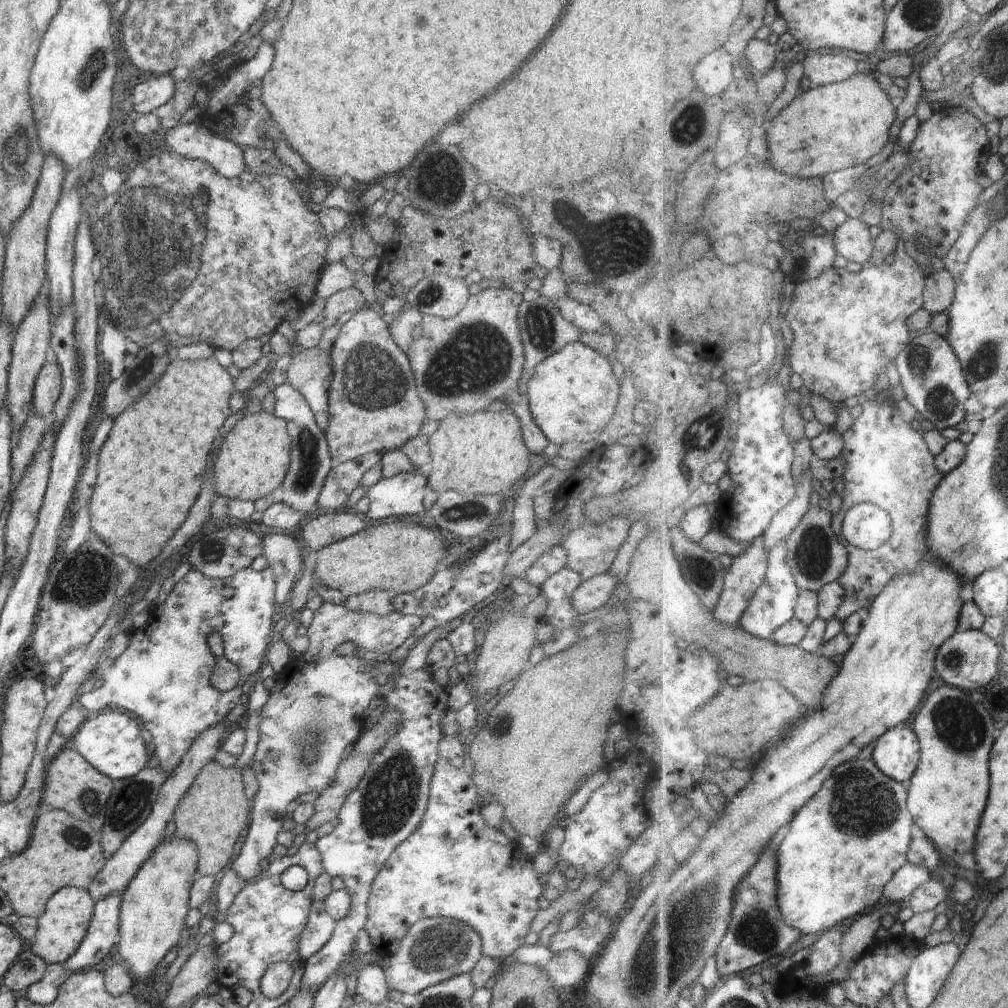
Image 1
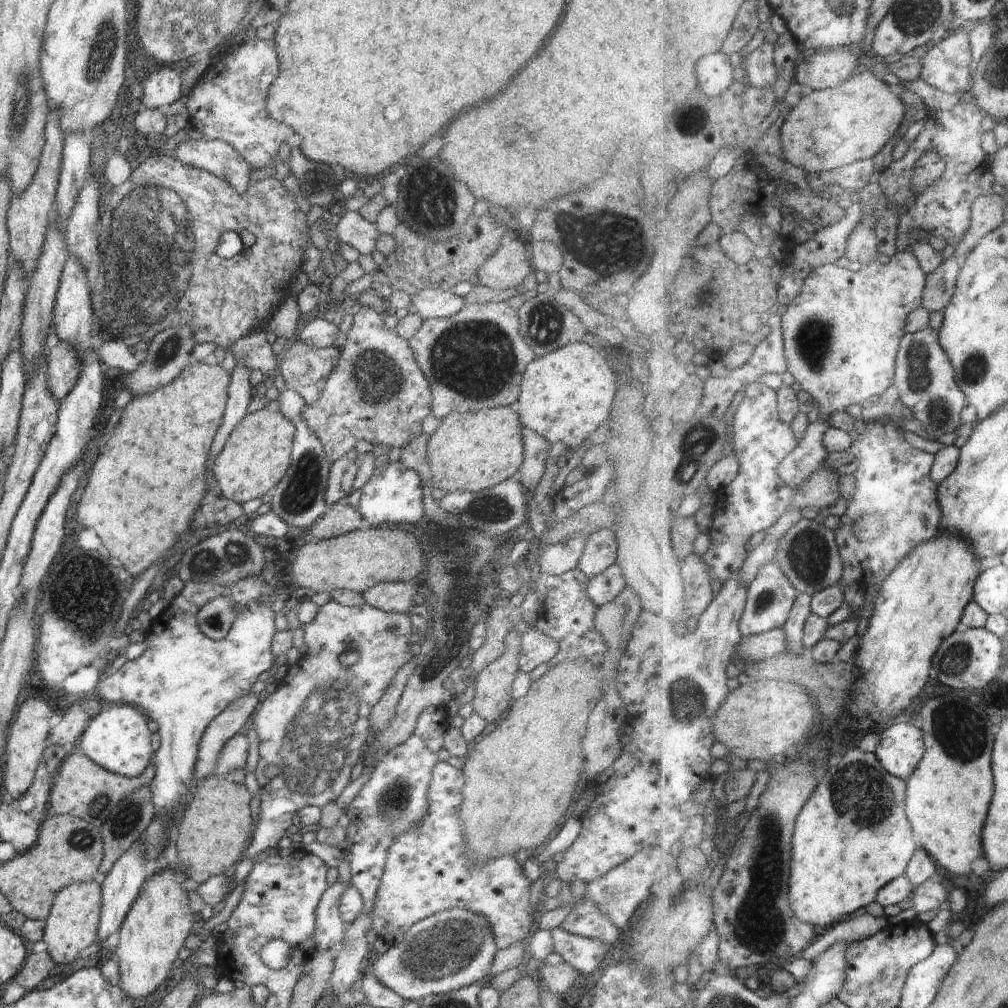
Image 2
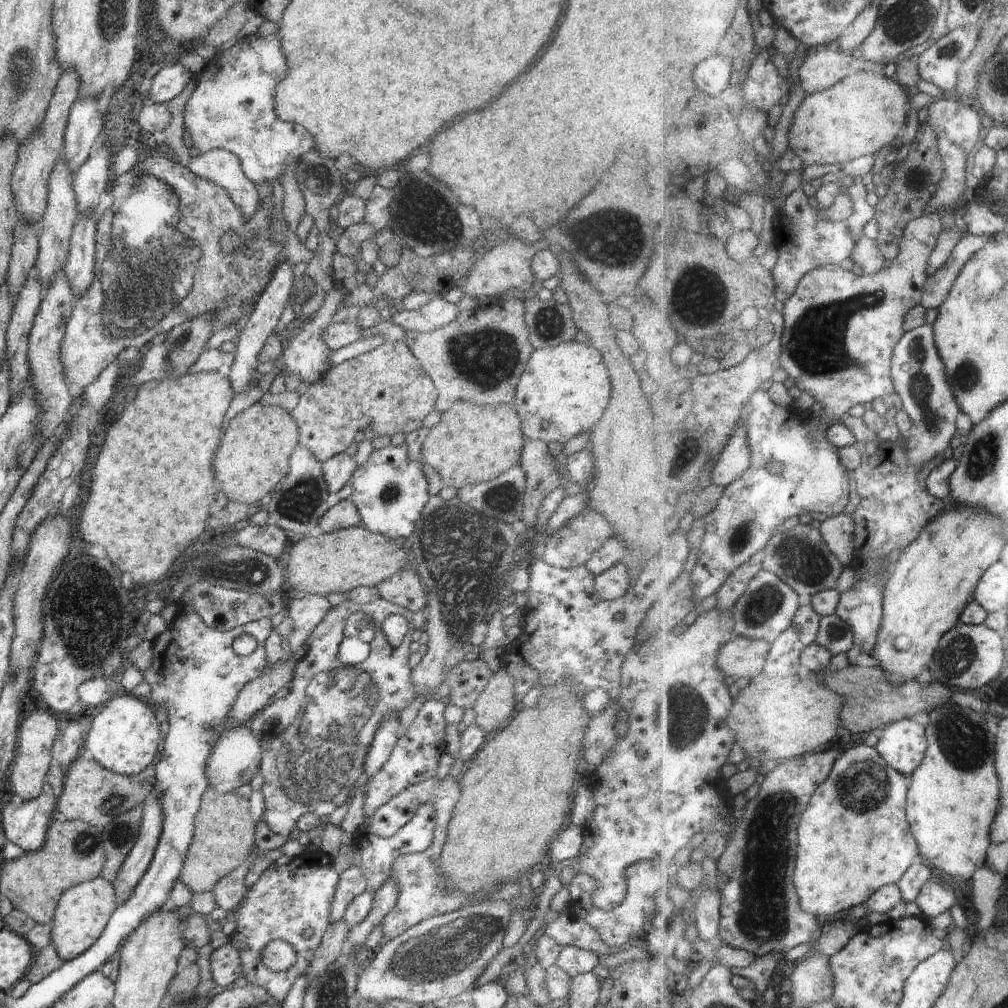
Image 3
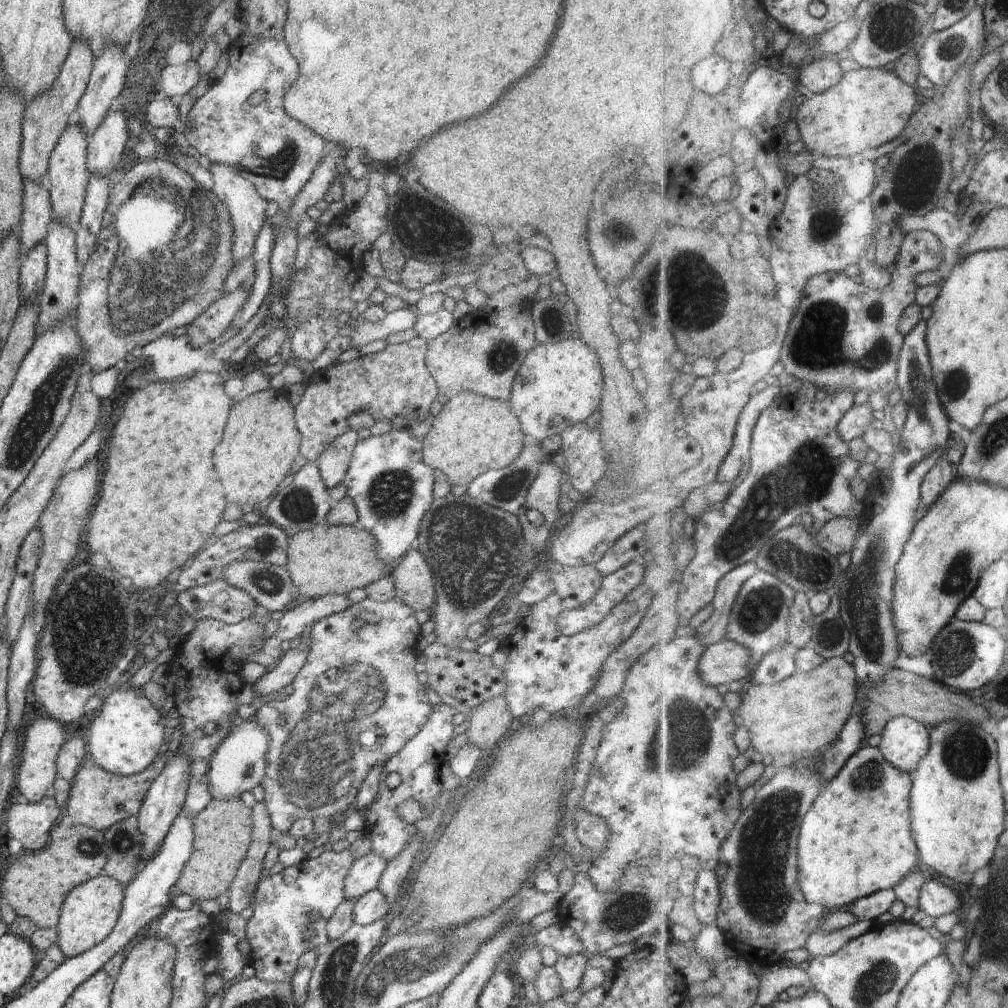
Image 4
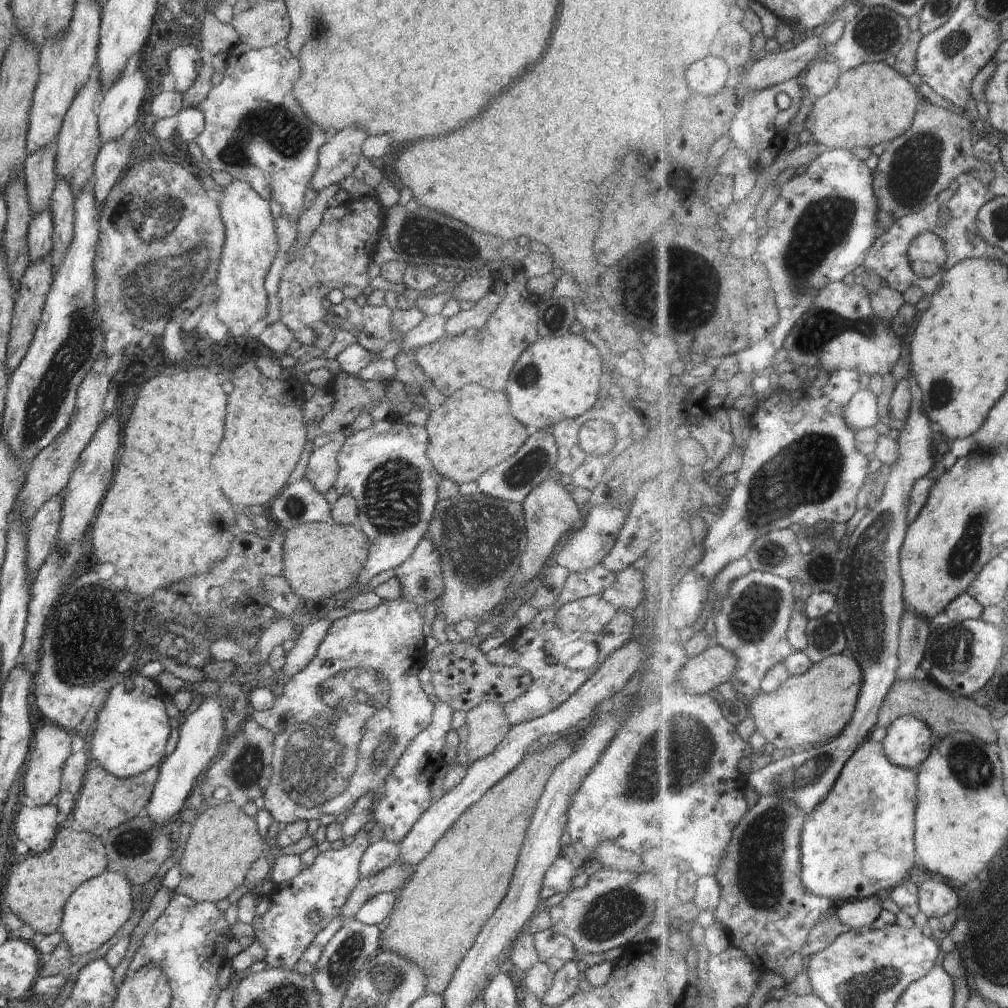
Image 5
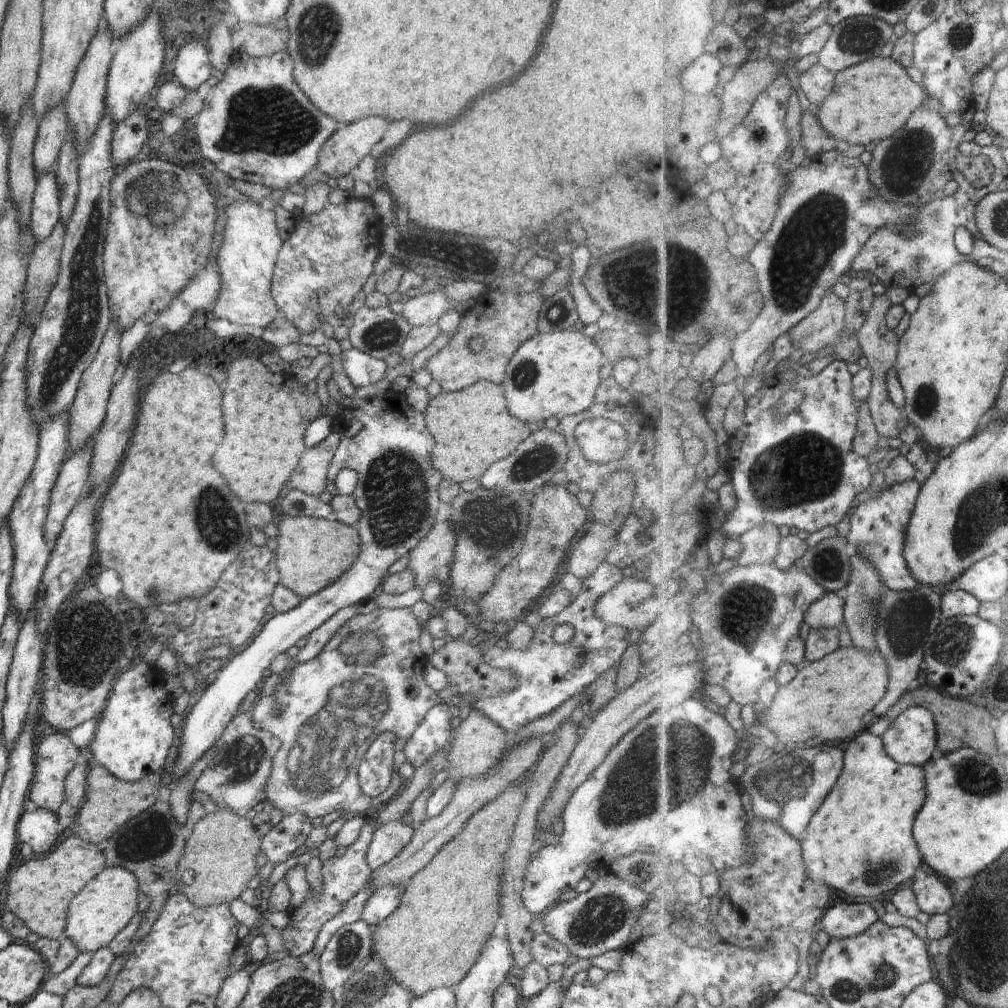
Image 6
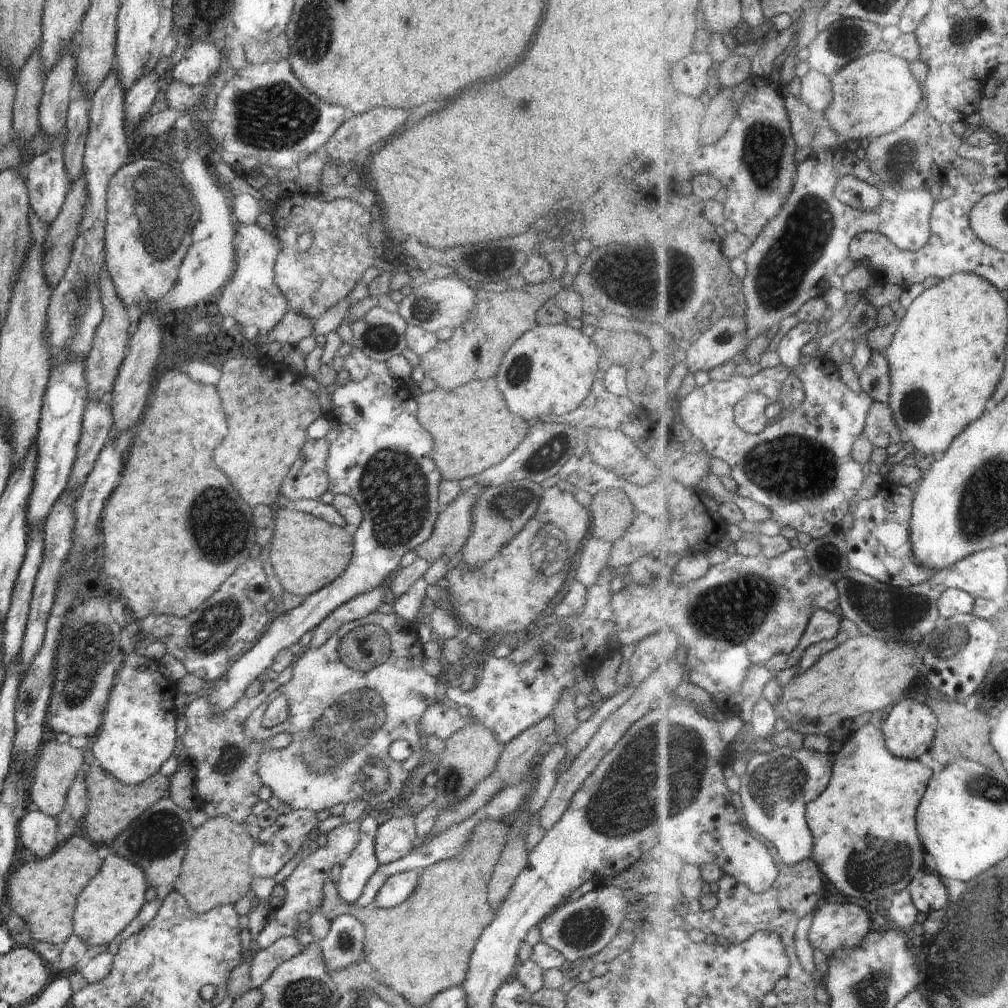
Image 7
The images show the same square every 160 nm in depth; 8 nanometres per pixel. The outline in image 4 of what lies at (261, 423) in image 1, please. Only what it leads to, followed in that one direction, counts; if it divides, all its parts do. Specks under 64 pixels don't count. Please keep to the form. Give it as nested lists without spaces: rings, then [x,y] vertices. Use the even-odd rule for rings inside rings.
[[[252,390],[231,408],[224,438],[214,450],[214,466],[228,502],[238,507],[264,506],[264,500],[292,472],[292,464],[300,456],[302,435],[296,424],[295,406],[287,397],[287,390]]]

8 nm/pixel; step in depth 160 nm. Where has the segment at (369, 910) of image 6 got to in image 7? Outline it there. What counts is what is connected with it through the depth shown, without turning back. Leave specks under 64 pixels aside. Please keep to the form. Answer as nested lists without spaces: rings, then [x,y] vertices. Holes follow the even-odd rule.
[[[412,871],[392,875],[378,891],[372,906],[379,909],[391,909],[402,904],[415,889],[419,874]]]

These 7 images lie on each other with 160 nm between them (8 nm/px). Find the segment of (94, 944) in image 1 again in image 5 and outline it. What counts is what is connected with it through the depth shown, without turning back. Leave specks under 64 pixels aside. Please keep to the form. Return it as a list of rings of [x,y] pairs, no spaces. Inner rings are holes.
[[[216,694],[204,700],[196,711],[178,723],[180,731],[176,748],[159,764],[159,775],[145,808],[145,815],[156,826],[164,826],[176,812],[181,813],[184,810],[196,782],[218,754],[218,746],[224,739],[222,736],[225,731],[225,711]]]

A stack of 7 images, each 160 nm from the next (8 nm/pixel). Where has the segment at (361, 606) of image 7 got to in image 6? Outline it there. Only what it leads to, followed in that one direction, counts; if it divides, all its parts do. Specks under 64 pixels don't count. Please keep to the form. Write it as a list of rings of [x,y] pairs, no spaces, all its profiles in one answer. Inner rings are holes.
[[[355,605],[341,608],[308,635],[306,644],[300,648],[298,655],[294,659],[299,663],[303,663],[311,658],[316,658],[316,655],[320,654],[320,651],[324,648],[324,645],[330,642],[332,635],[336,634],[336,631],[356,614]]]

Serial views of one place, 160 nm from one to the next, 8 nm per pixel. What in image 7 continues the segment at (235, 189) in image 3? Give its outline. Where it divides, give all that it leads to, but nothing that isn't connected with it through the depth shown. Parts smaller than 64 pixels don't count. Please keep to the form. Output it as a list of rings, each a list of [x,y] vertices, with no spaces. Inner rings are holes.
[[[255,221],[251,224],[240,223],[235,227],[233,240],[235,246],[235,269],[228,282],[222,287],[218,298],[218,312],[222,316],[232,316],[236,320],[237,329],[244,326],[256,326],[260,340],[282,320],[289,306],[284,295],[274,283],[276,257],[282,246],[274,233],[262,229]]]

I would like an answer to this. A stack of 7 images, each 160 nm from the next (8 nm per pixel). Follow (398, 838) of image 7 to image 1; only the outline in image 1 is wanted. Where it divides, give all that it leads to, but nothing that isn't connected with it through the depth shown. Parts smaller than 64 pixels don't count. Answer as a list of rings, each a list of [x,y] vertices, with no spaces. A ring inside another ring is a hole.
[[[323,901],[313,902],[307,925],[304,927],[304,932],[299,936],[300,958],[307,960],[316,954],[330,940],[335,924],[334,918],[326,912]]]

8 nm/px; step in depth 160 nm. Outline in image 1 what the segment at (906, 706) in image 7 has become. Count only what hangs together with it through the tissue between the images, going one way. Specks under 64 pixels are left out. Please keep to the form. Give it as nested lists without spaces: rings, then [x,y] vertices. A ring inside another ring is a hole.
[[[907,723],[904,728],[890,730],[886,736],[879,739],[872,758],[890,778],[909,785],[918,772],[922,753],[923,746],[921,745],[919,734],[910,723]]]

